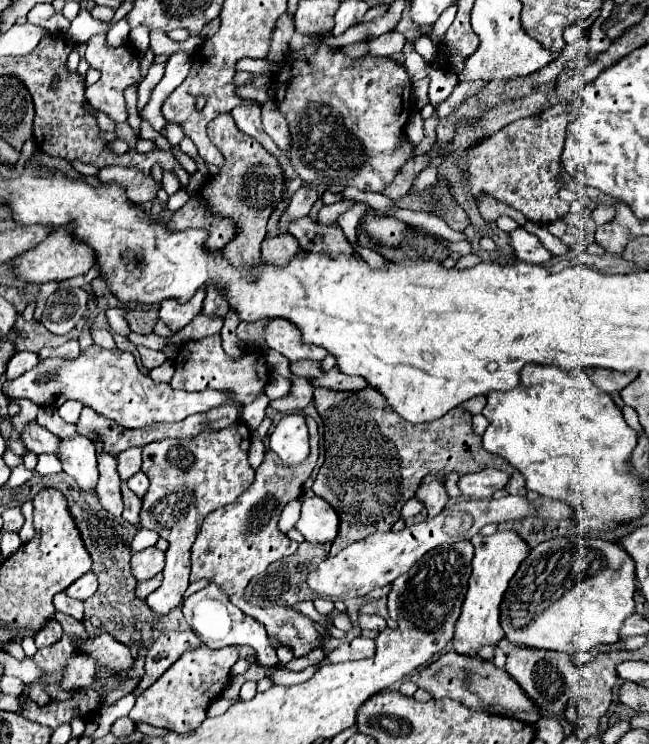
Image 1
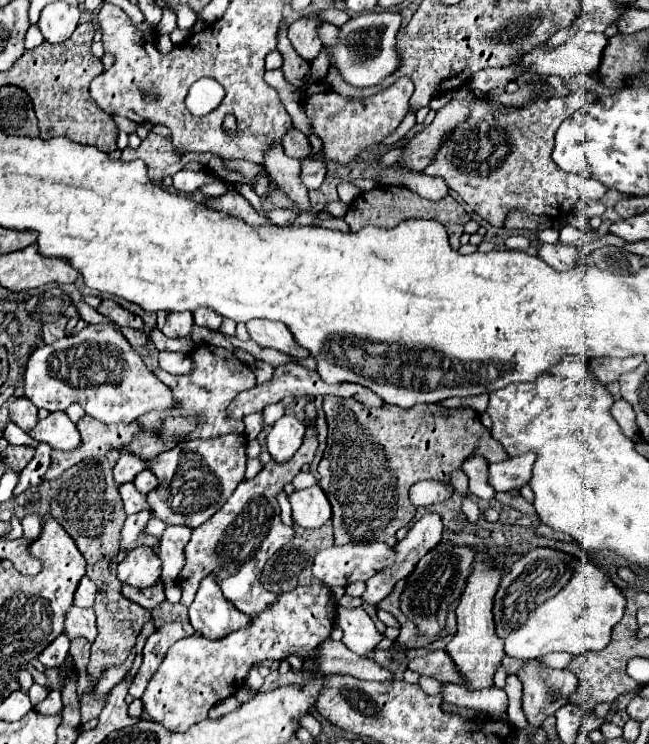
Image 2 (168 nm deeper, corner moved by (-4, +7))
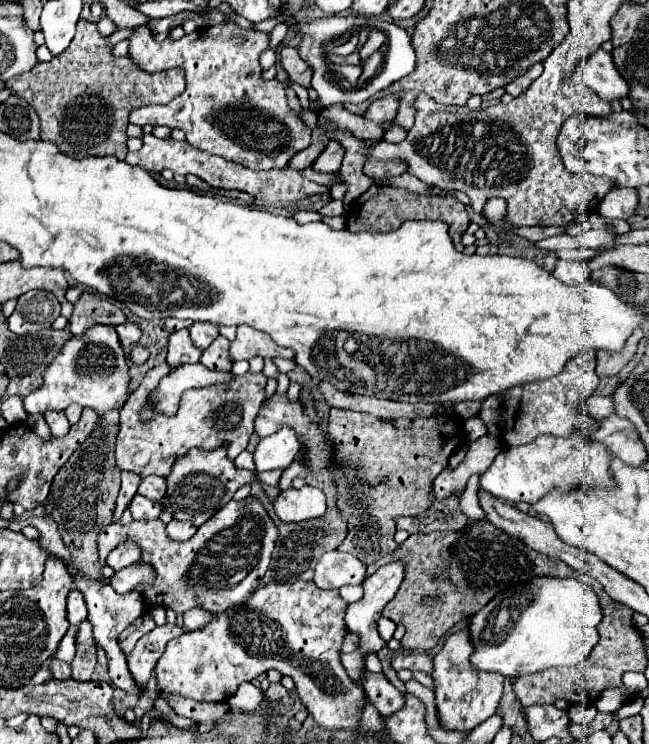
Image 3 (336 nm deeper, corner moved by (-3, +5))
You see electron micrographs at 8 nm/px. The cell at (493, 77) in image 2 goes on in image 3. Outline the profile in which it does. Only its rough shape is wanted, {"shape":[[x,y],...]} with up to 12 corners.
{"shape":[[532,65],[522,77],[514,79],[506,89],[512,97],[522,95],[542,73]]}

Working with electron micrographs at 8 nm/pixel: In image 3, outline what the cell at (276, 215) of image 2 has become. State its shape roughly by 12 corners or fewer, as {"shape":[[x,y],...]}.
{"shape":[[302,210],[292,215],[299,224],[322,220],[315,211]]}

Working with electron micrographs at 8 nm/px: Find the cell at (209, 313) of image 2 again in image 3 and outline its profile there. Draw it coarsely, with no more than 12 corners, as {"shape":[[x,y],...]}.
{"shape":[[194,323],[190,339],[200,351],[220,333],[216,325]]}

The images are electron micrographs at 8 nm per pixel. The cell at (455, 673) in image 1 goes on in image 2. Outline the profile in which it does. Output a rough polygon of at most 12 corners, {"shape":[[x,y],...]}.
{"shape":[[445,649],[411,659],[409,669],[439,683],[465,683]]}

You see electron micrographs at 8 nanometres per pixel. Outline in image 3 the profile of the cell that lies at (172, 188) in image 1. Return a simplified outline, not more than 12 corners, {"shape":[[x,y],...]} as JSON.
{"shape":[[234,23],[158,43],[132,29],[146,73],[186,71],[134,125],[182,129],[196,149],[282,169],[310,127],[264,81],[268,35]]}

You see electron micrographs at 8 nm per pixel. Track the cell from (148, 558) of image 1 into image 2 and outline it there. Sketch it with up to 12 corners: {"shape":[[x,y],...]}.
{"shape":[[135,547],[117,575],[133,587],[161,577],[161,559],[151,547]]}

